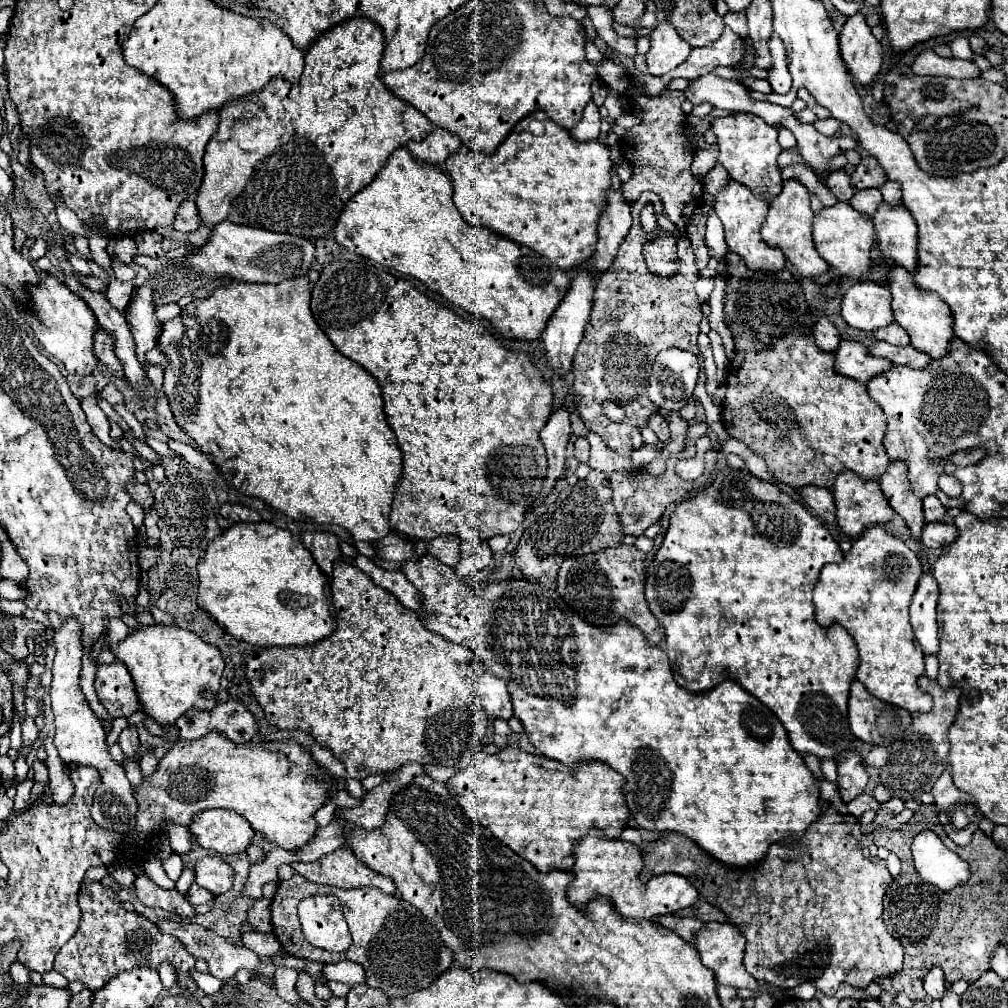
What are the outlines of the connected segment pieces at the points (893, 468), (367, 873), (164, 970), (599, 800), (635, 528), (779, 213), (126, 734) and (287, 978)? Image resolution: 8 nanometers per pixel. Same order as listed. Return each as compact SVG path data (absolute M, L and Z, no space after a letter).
M889 461L887 471L879 479L879 485L889 505L905 519L913 537L919 539L925 519L921 499L915 497L915 493L911 493L911 485L907 481L907 465L903 465L903 461Z
M347 846L317 859L313 863L293 863L293 869L313 883L335 885L341 889L377 887L383 893L389 893L389 895L395 893L395 885L389 877L371 871L367 865L363 865L355 857L353 851Z
M161 963L159 975L161 975L161 983L165 989L171 989L175 985L175 967L171 963Z
M503 747L495 755L475 755L471 765L457 771L445 785L455 793L457 803L475 823L487 827L499 841L503 841L509 849L533 863L543 873L555 869L571 871L575 861L573 849L591 831L591 827L611 839L617 839L629 823L629 809L621 791L623 777L619 777L615 769L607 769L607 765L601 761L587 761L587 765L579 765L577 771L573 769L567 773L541 767L539 757L519 747Z
M699 423L699 425L689 427L687 437L685 437L685 449L679 451L679 453L673 453L667 459L667 467L665 467L665 473L663 475L651 475L651 473L647 473L645 467L635 469L635 471L629 471L629 473L613 471L613 473L607 475L609 477L609 483L611 483L611 489L613 489L613 505L615 505L615 511L617 511L619 525L621 525L623 533L629 533L629 535L639 537L649 525L653 525L653 523L659 521L659 517L663 515L663 511L665 511L667 505L679 503L679 501L691 497L695 491L699 491L699 487L703 483L707 483L707 479L713 473L715 463L717 463L717 453L715 451L707 451L705 453L705 473L697 481L683 481L673 471L675 469L675 463L679 459L683 459L683 457L695 457L695 441L697 441L697 437L701 437L705 433L707 433L707 425L705 423Z
M787 179L783 181L781 193L771 201L769 213L761 225L761 237L767 241L767 245L779 247L803 277L821 275L829 271L829 263L825 263L823 257L819 257L813 245L813 235L811 235L813 217L815 213L811 211L811 203L809 203L809 189L797 179Z
M125 727L125 729L121 731L121 735L119 735L119 745L121 745L121 749L123 749L123 753L125 753L127 757L139 759L139 757L135 755L137 745L139 745L139 733L137 733L137 727Z
M277 967L275 971L275 987L277 987L277 993L287 1001L287 1003L297 1003L297 1001L303 1001L301 995L297 993L295 989L295 983L297 983L297 971L295 969L289 969L289 967Z

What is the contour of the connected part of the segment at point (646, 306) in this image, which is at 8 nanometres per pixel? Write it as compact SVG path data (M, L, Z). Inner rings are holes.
M659 217L659 225L665 227L677 239L679 273L671 277L659 277L645 269L645 259L639 249L641 239L651 238L641 227L631 228L611 267L599 277L593 295L593 311L589 325L585 329L583 341L577 347L573 361L573 387L579 415L583 417L587 429L599 433L605 443L621 455L631 455L631 431L635 427L645 427L647 419L657 411L657 407L647 399L647 381L655 355L667 347L681 347L699 353L697 335L701 323L701 301L695 295L695 281L699 277L695 255L685 233L679 233L669 219ZM609 399L625 409L625 419L621 425L613 425L601 411L601 403Z

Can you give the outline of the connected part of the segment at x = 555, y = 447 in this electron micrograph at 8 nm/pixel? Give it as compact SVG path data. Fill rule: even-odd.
M565 407L557 409L551 419L547 421L547 425L541 431L541 441L545 445L547 451L547 459L549 459L549 469L547 469L547 479L545 479L545 487L543 493L537 497L537 501L533 503L535 507L551 493L553 481L563 473L563 461L565 461L565 447L569 443L569 435L571 435L571 421L569 421L569 411Z

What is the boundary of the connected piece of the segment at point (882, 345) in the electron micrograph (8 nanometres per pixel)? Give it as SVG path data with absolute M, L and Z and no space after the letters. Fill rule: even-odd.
M877 341L875 345L869 347L869 351L875 357L885 357L895 365L907 365L911 369L925 369L931 361L931 357L927 353L919 353L915 347L897 347L885 341Z

